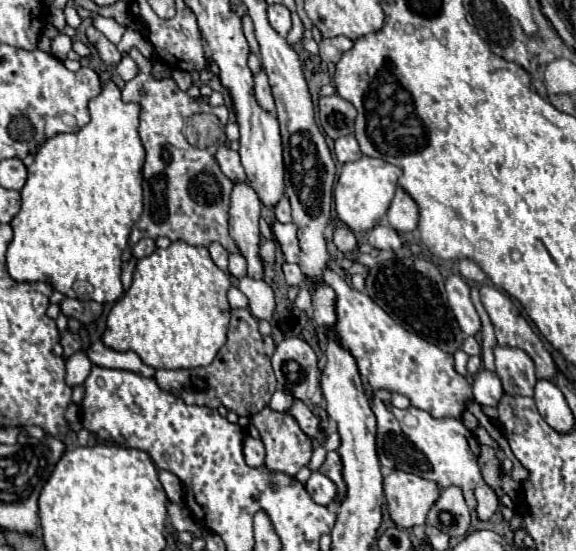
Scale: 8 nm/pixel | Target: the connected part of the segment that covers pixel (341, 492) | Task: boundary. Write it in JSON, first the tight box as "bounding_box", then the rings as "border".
{"bounding_box":[319,452,347,504],"border":[[[327,452],[327,458],[323,462],[323,466],[319,468],[319,472],[323,476],[327,476],[329,480],[335,482],[337,486],[337,496],[335,496],[335,502],[339,504],[343,498],[345,498],[345,492],[347,492],[347,486],[345,486],[345,480],[343,480],[343,464],[341,464],[341,458],[337,452]]]}

